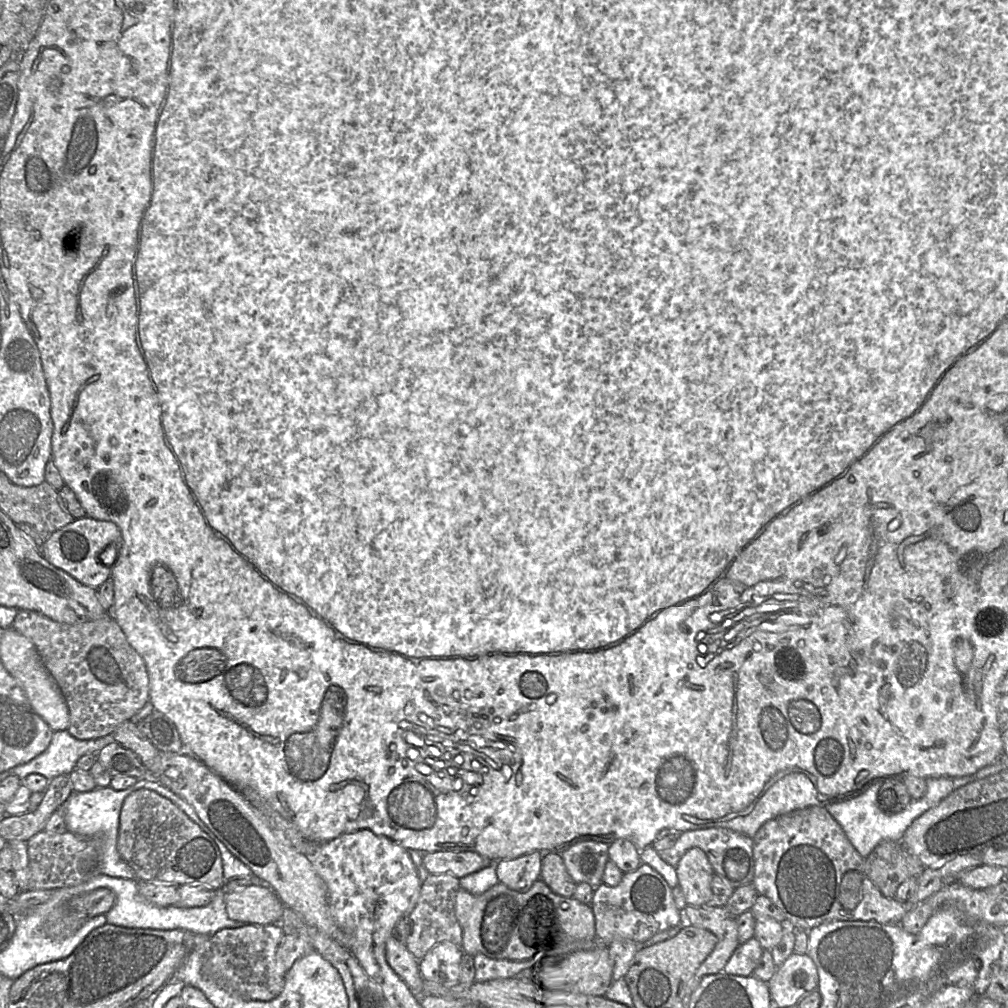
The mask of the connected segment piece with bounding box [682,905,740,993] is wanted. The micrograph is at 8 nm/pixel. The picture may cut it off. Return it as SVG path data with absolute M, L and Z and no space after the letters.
M691 906L682 910L684 920L693 926L712 932L717 943L713 951L696 970L689 981L691 993L706 975L717 974L724 969L728 960L740 945L738 940L737 917L724 906Z

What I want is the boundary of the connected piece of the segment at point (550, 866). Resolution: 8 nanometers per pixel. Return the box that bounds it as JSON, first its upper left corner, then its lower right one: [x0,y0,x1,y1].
[540,853,577,897]

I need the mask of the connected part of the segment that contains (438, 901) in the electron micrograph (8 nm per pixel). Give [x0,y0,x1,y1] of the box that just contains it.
[405,874,462,960]

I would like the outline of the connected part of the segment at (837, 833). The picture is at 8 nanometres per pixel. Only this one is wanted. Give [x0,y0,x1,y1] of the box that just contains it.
[753,806,917,931]

